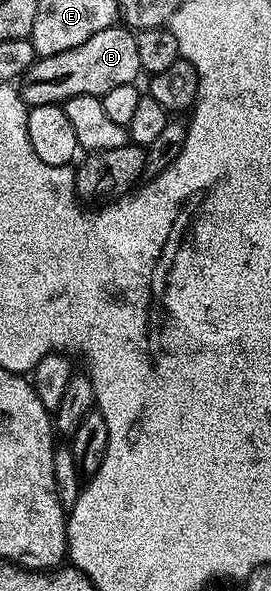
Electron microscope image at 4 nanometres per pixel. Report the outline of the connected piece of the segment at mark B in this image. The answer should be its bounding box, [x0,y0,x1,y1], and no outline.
[22,25,141,107]

